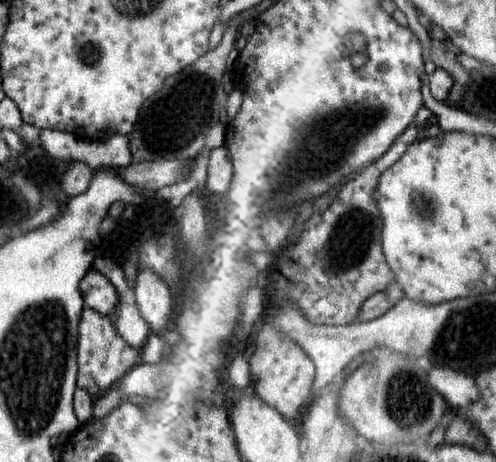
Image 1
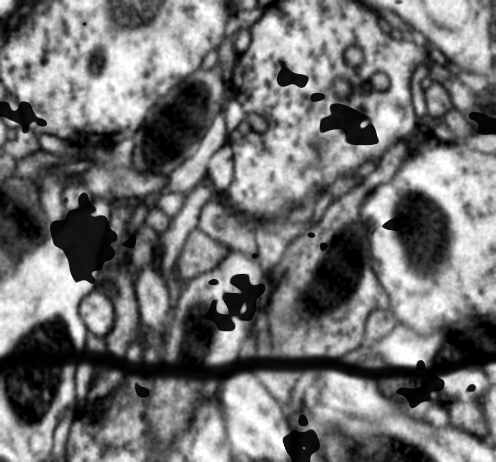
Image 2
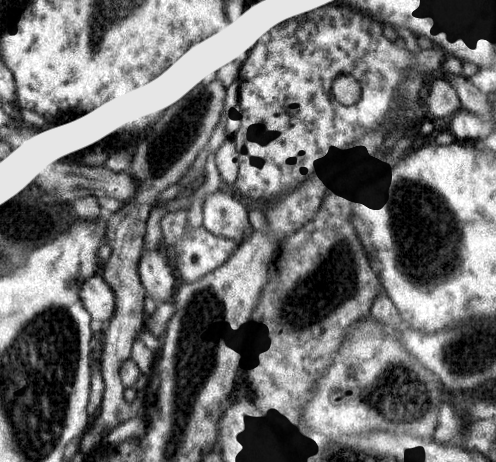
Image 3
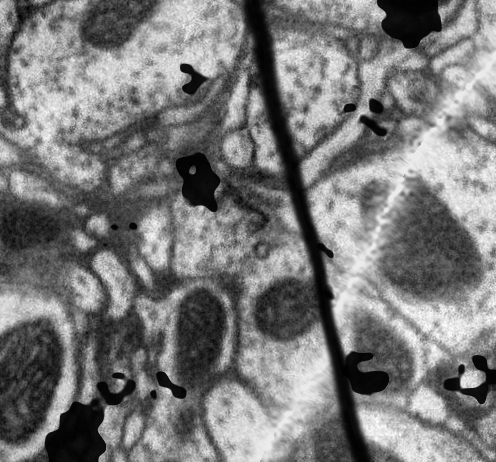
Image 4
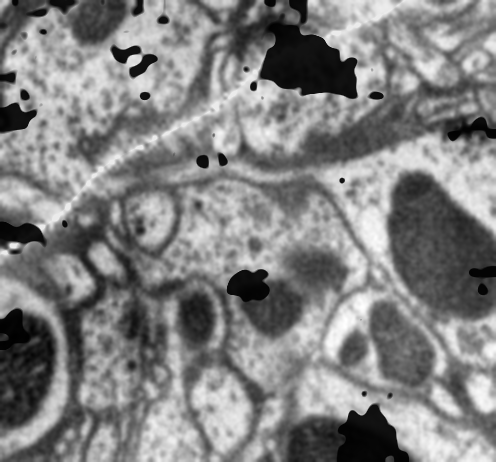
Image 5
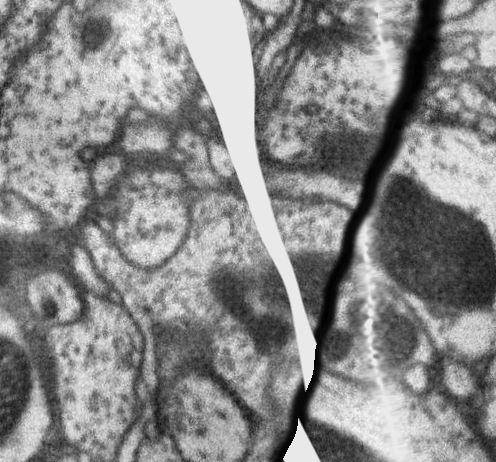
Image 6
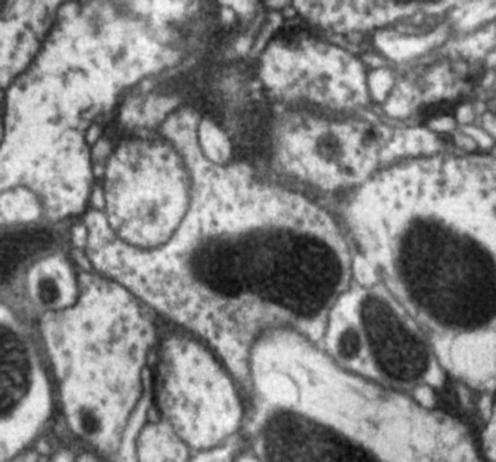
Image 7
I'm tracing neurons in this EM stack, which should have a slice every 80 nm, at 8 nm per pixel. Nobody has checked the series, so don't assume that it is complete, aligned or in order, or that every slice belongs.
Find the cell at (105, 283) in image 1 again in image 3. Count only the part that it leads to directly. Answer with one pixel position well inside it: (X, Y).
(100, 300)

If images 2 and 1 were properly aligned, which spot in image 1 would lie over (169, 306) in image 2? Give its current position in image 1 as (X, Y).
(167, 291)

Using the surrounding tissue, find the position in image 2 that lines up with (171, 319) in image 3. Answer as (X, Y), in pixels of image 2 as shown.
(164, 331)

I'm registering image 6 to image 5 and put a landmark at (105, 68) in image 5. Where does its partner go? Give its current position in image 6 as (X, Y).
(107, 81)

